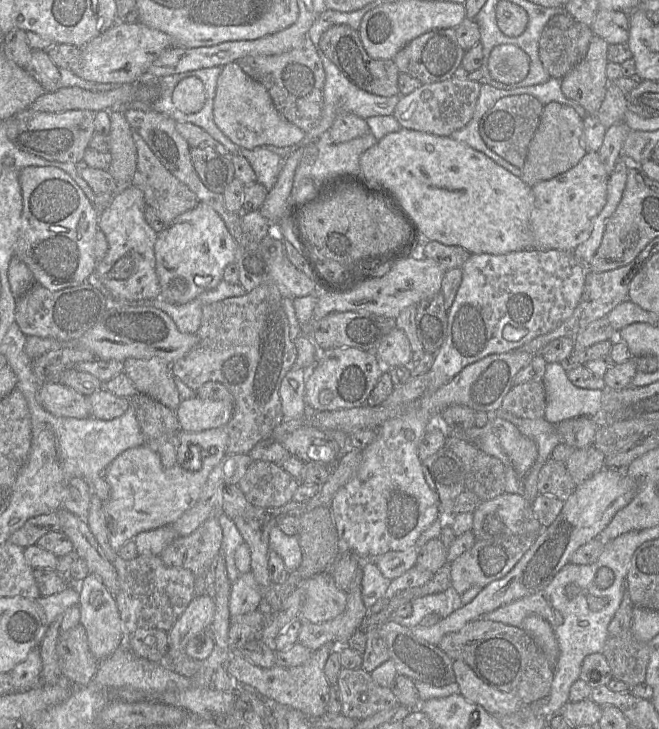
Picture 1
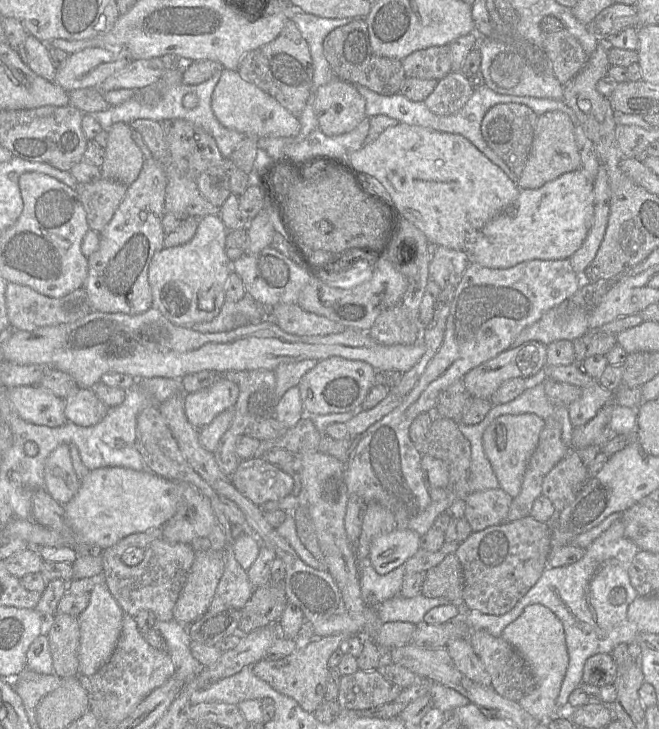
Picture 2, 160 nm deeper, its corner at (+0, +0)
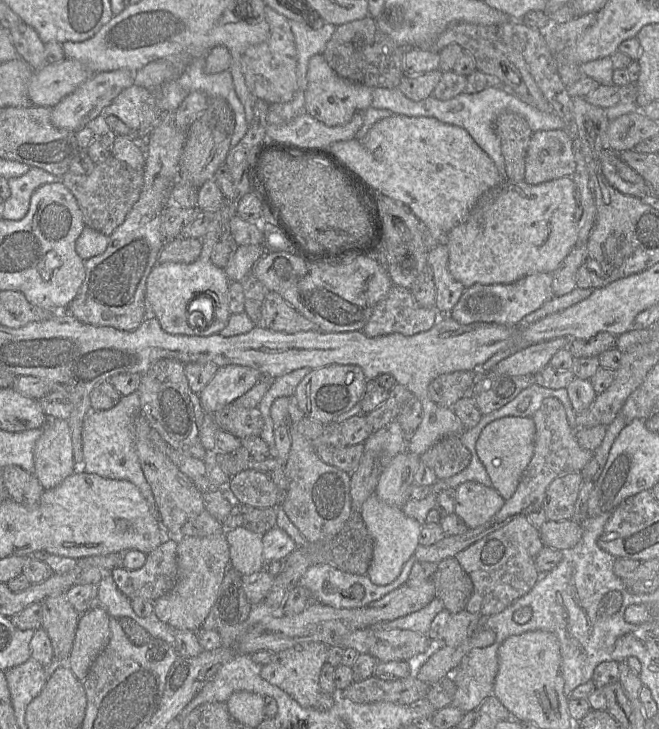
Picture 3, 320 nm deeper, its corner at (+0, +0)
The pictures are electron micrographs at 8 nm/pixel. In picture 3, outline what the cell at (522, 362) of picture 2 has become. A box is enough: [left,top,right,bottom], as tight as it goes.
[492,337,568,375]

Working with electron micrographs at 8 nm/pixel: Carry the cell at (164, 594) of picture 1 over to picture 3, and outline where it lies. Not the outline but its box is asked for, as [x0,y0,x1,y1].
[111,537,178,602]

